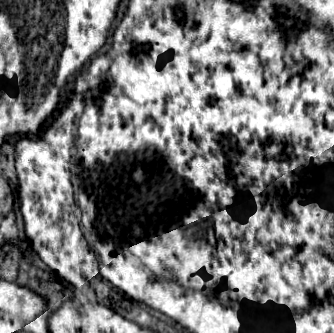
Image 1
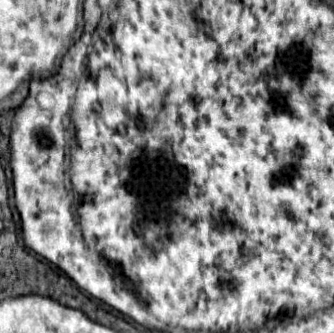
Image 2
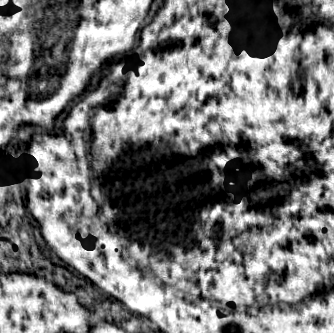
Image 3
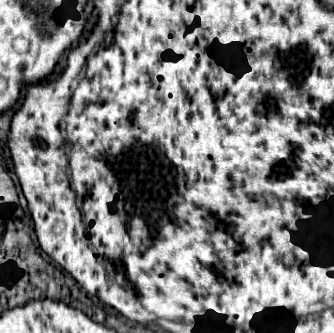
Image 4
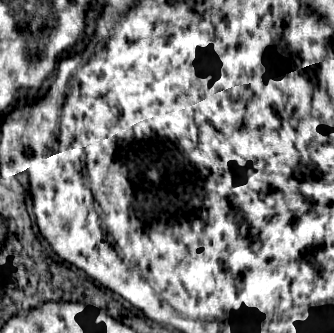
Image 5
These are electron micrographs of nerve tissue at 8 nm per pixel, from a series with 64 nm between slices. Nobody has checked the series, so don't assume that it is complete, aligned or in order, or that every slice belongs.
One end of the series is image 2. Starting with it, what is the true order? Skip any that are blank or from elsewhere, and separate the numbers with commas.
2, 4, 5, 1, 3

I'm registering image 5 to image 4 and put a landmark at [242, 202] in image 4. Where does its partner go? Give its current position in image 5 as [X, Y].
[260, 195]

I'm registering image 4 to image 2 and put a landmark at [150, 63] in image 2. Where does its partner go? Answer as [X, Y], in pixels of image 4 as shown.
[146, 58]

